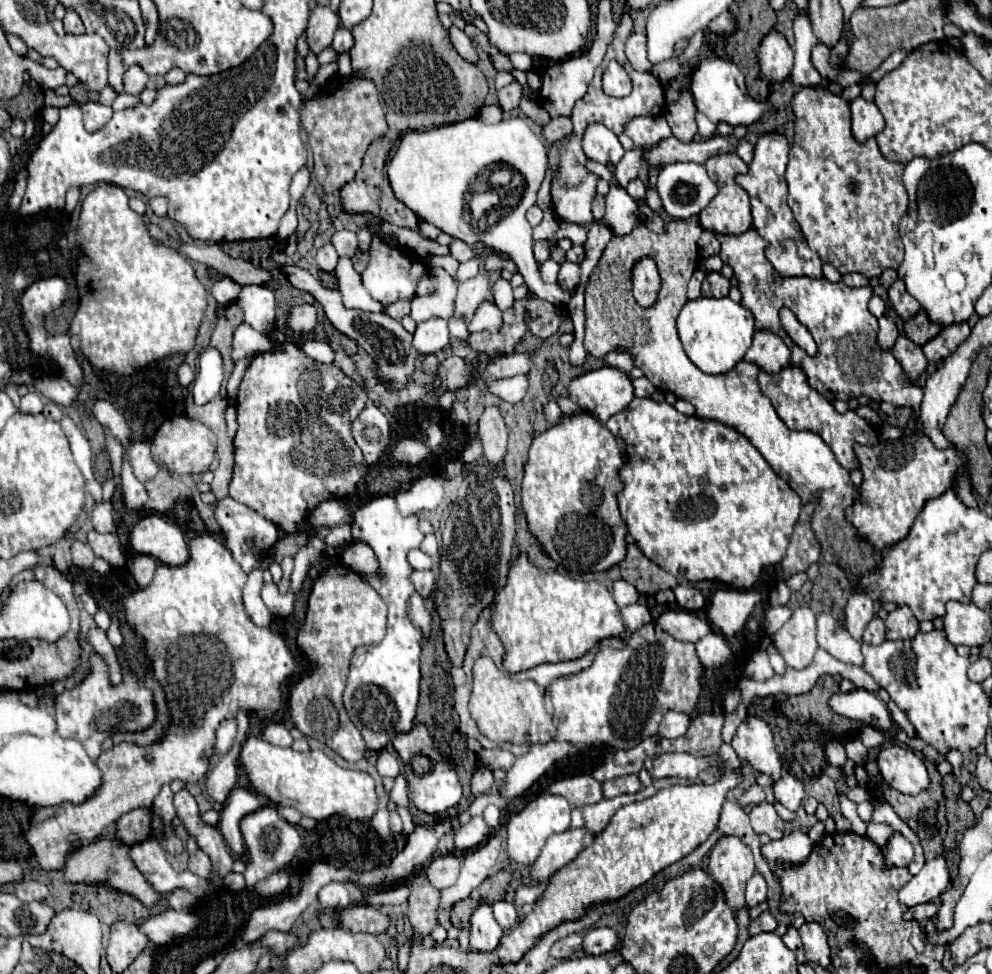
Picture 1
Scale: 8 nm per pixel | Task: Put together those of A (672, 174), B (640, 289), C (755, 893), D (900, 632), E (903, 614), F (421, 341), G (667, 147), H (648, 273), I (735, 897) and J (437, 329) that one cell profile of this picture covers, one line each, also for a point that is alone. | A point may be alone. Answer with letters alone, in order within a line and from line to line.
A
B H
C
D E
F J
G
I

